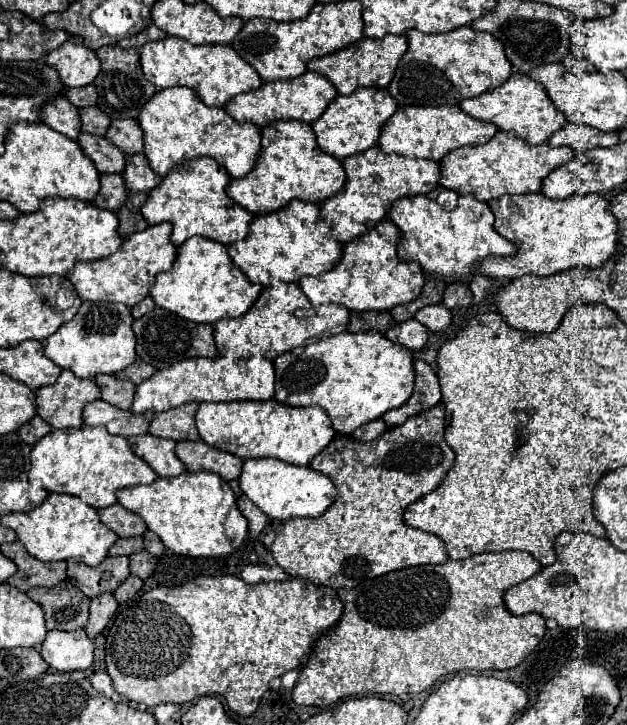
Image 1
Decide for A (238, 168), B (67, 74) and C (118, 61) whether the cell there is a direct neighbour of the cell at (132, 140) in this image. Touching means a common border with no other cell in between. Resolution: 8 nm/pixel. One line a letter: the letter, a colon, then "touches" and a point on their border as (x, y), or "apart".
A: touches (142, 134)
B: apart
C: touches (124, 117)

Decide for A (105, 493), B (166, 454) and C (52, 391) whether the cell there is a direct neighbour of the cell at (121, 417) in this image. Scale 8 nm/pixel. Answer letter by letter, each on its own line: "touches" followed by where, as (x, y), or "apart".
A: touches (106, 430)
B: touches (136, 435)
C: touches (84, 406)

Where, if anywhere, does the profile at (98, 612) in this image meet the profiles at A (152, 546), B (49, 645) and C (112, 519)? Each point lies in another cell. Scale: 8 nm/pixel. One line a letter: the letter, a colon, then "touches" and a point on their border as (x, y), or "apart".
A: apart
B: touches (86, 634)
C: apart

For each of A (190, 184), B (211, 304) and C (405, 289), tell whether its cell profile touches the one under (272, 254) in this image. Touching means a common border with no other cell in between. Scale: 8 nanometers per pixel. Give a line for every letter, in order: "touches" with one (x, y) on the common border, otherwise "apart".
A: touches (246, 234)
B: touches (240, 269)
C: touches (324, 271)

